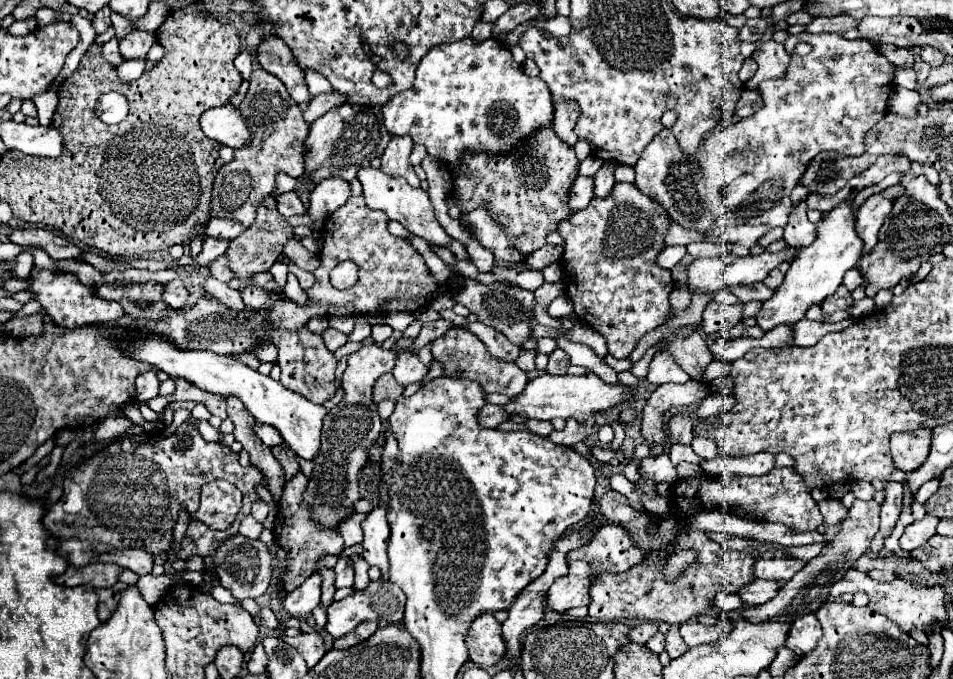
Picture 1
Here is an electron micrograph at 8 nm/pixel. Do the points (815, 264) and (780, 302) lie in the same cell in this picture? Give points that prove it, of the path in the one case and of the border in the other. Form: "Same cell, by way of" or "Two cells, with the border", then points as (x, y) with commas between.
Same cell, by way of (809, 276)

